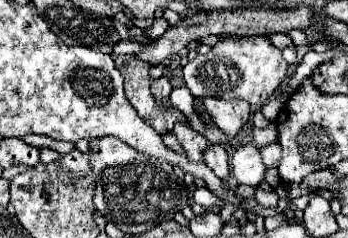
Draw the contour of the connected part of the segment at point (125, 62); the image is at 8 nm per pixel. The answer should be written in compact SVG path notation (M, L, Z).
M126 54L126 56L114 56L114 62L118 70L124 76L124 92L128 102L134 106L140 118L144 118L146 124L150 124L158 134L172 132L174 124L178 122L188 122L186 116L172 104L164 102L158 104L156 98L150 92L150 68L154 66L152 62L142 62L140 58Z

